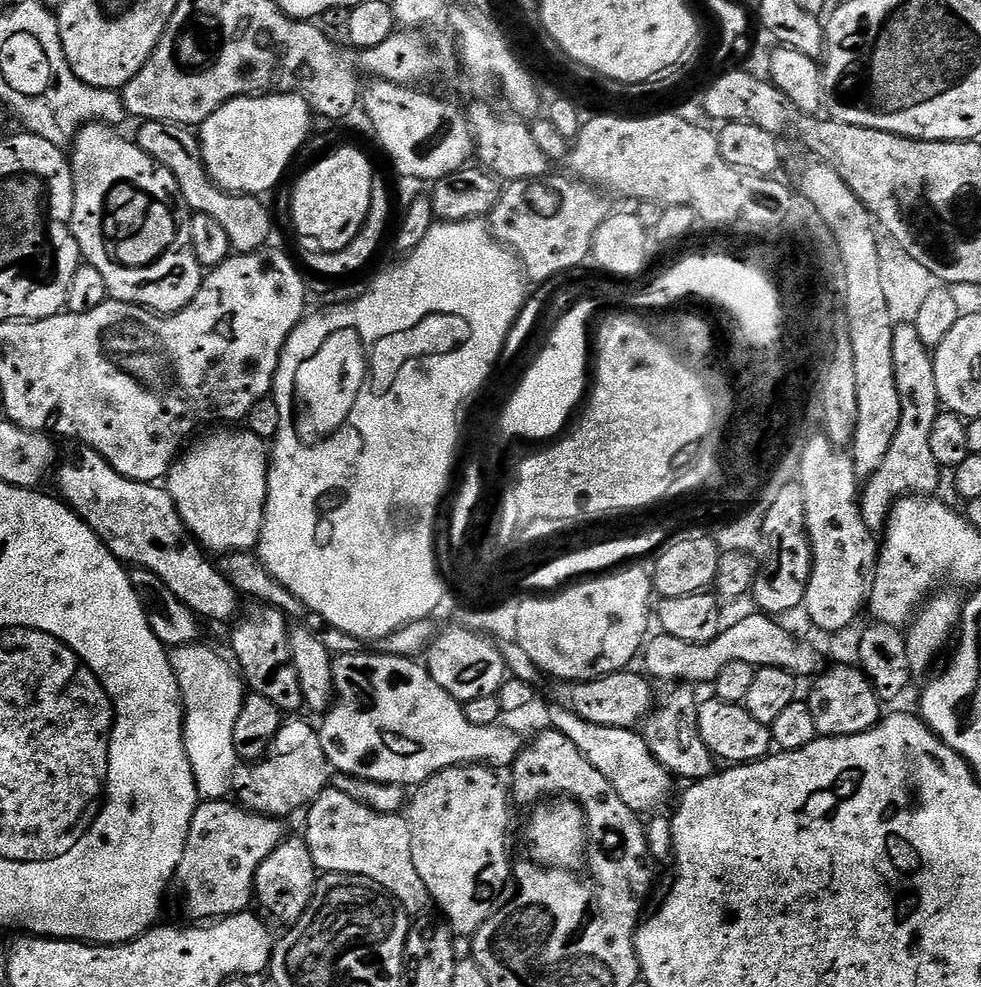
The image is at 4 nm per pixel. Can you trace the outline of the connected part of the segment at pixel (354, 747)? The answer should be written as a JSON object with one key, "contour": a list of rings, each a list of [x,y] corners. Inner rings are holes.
{"contour":[[[363,650],[358,653],[350,653],[348,655],[337,655],[335,657],[332,673],[334,674],[334,686],[336,687],[336,698],[330,711],[323,717],[324,725],[319,725],[318,731],[322,744],[322,750],[328,763],[335,769],[337,773],[344,773],[348,776],[359,777],[361,781],[372,781],[380,784],[392,784],[409,786],[419,786],[425,780],[429,780],[434,774],[438,774],[447,768],[453,768],[459,764],[483,764],[485,766],[497,766],[496,764],[511,765],[515,760],[522,747],[522,739],[516,732],[504,728],[500,724],[491,724],[490,726],[474,726],[474,722],[470,722],[470,718],[466,718],[464,706],[461,701],[456,700],[450,694],[446,694],[446,690],[442,690],[442,686],[438,686],[438,682],[434,682],[434,678],[428,672],[427,667],[423,663],[418,663],[415,659],[400,656],[386,656],[377,654],[372,650]]]}

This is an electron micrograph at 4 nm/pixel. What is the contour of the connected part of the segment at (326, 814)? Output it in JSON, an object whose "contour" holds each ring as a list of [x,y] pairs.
{"contour":[[[333,786],[325,788],[321,795],[307,806],[306,814],[308,821],[304,824],[302,838],[310,846],[310,858],[314,858],[321,873],[341,872],[370,878],[370,882],[378,882],[378,886],[386,889],[405,908],[409,917],[416,918],[429,911],[430,897],[426,890],[426,882],[422,882],[418,869],[414,867],[412,826],[403,815],[395,812],[380,813],[370,805],[364,805],[362,801],[355,800]]]}

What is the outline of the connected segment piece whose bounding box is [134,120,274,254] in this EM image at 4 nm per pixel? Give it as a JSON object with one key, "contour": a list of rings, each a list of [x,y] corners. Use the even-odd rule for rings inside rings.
{"contour":[[[146,120],[139,125],[140,133],[134,136],[134,143],[147,154],[154,158],[174,178],[180,187],[180,193],[189,209],[193,213],[204,212],[214,222],[219,222],[226,229],[232,243],[233,253],[259,252],[263,244],[273,239],[272,224],[274,216],[263,204],[263,199],[255,196],[246,196],[238,192],[227,192],[219,188],[204,169],[204,155],[200,153],[200,142],[197,133],[191,127],[182,124],[167,124],[157,120]]]}

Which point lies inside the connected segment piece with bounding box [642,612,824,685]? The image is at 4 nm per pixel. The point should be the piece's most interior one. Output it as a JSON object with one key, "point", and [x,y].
{"point":[760,640]}

